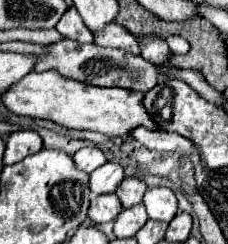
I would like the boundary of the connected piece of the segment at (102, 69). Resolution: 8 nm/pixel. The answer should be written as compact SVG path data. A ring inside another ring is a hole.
M62 39L58 43L46 45L44 51L46 51L46 59L38 59L38 63L34 65L34 71L58 69L64 77L72 77L82 83L90 83L98 87L120 87L120 89L138 91L138 93L146 93L158 83L158 71L150 61L146 61L142 55L132 55L122 49L106 49L94 43L82 45L70 39Z

